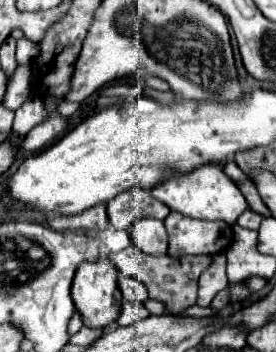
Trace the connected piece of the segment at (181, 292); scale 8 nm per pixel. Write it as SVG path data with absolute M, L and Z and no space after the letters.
M129 244L121 252L109 254L107 258L117 268L117 272L143 282L149 290L149 296L163 302L169 308L171 314L179 314L185 308L195 304L195 300L197 300L197 280L199 280L201 272L207 270L207 266L211 264L211 256L181 256L181 258L169 258L167 254L149 256L149 254L141 252L139 248L135 248L135 244Z

